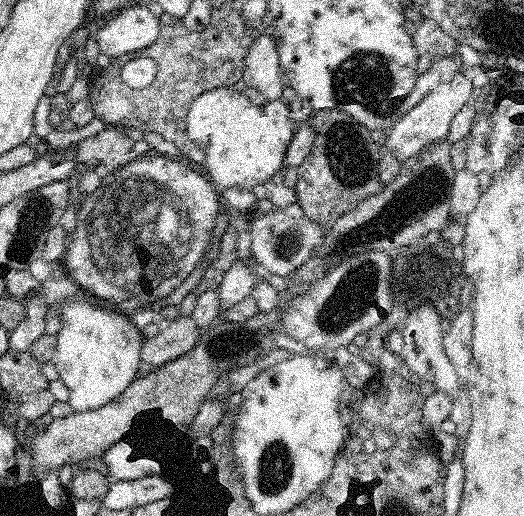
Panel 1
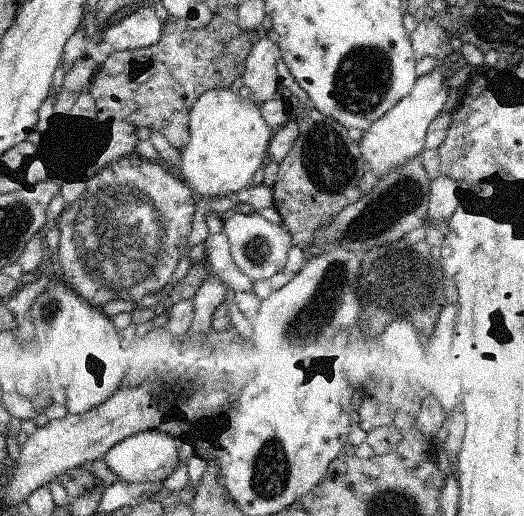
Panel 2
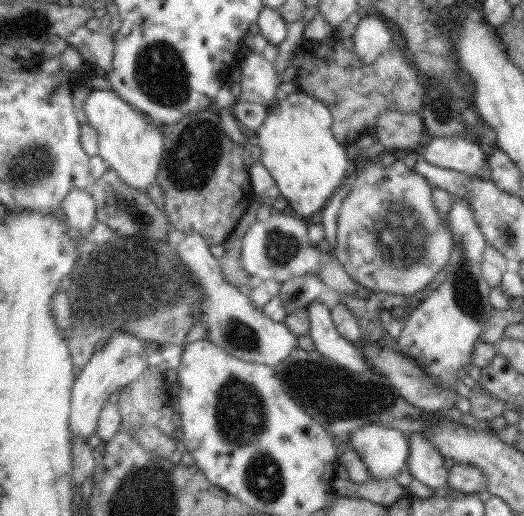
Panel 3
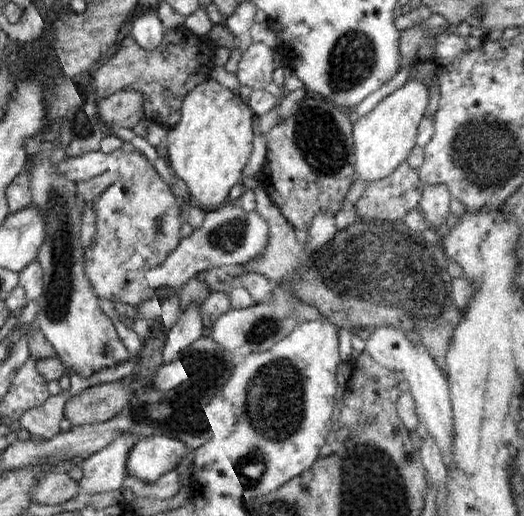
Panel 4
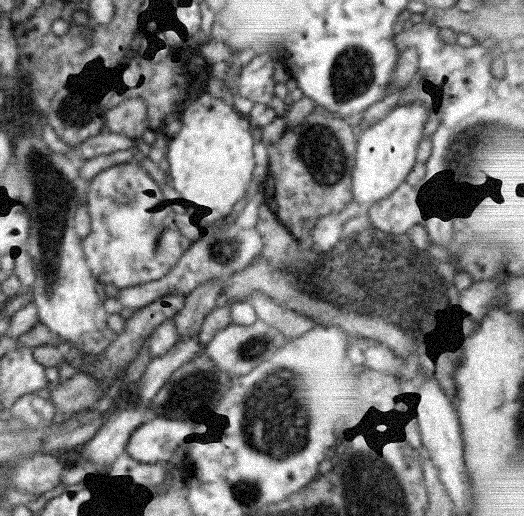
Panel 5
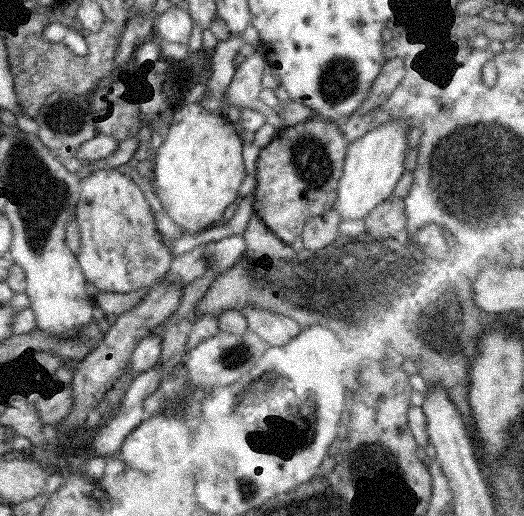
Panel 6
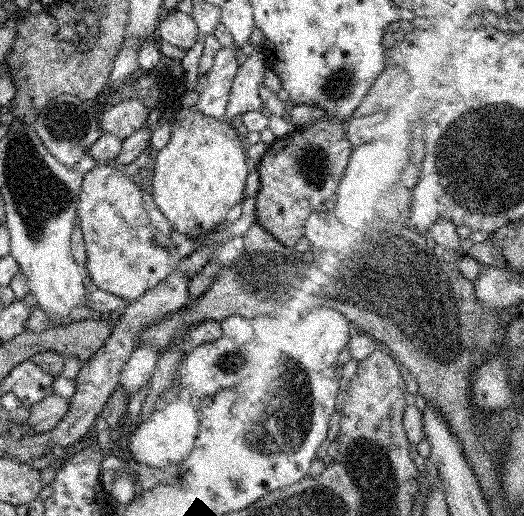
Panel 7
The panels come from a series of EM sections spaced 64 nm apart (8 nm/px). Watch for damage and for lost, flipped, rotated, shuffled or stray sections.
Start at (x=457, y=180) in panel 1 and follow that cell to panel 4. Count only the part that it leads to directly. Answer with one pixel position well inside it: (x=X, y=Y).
(x=435, y=203)

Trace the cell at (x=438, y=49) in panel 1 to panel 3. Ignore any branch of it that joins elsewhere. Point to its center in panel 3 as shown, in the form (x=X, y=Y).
(x=96, y=47)

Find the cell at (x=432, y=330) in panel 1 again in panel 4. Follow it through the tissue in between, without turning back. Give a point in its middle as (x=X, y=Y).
(x=391, y=348)

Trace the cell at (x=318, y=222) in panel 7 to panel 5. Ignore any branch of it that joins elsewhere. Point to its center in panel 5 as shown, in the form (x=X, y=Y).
(x=328, y=231)

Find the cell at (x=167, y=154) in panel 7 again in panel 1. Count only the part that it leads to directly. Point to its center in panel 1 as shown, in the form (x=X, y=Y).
(x=249, y=131)

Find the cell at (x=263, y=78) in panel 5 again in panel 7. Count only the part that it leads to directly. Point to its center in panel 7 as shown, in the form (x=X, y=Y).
(x=244, y=97)

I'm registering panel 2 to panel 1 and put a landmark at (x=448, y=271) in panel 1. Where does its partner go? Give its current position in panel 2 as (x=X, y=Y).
(x=429, y=274)

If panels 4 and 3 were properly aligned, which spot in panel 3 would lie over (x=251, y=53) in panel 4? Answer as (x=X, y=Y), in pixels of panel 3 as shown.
(x=267, y=67)

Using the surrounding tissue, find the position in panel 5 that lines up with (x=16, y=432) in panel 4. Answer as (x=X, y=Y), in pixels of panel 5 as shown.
(x=11, y=418)

